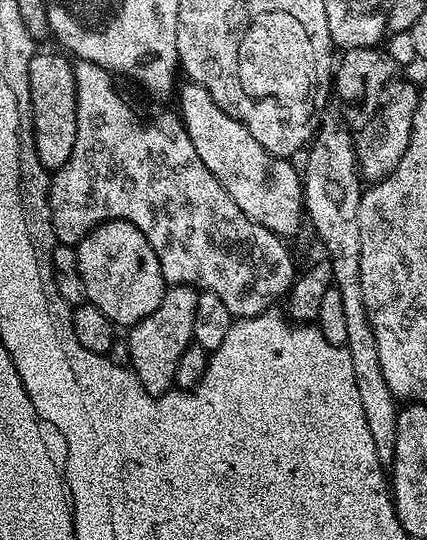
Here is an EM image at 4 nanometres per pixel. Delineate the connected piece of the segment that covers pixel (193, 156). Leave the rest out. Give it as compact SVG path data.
M90 60L73 61L72 68L74 84L76 85L77 139L74 140L74 148L70 158L51 175L48 183L48 207L50 208L52 230L56 234L57 243L61 246L75 246L96 226L101 226L110 218L121 218L138 227L146 236L146 240L150 240L150 248L154 248L154 252L158 256L165 283L174 286L194 286L200 292L206 290L214 292L237 319L252 318L256 314L263 314L273 305L272 301L275 298L283 299L298 277L298 269L296 270L295 264L292 263L292 254L288 251L287 244L284 243L287 241L270 228L266 228L250 216L246 216L246 212L242 212L242 208L238 208L238 204L234 204L234 200L226 192L226 188L210 172L210 168L206 168L206 164L202 164L202 156L198 156L183 121L173 113L174 115L166 115L161 122L143 122L132 111L131 104L124 102L123 96L116 91L116 86L112 83L114 81L113 75L109 71L102 69L101 66Z

